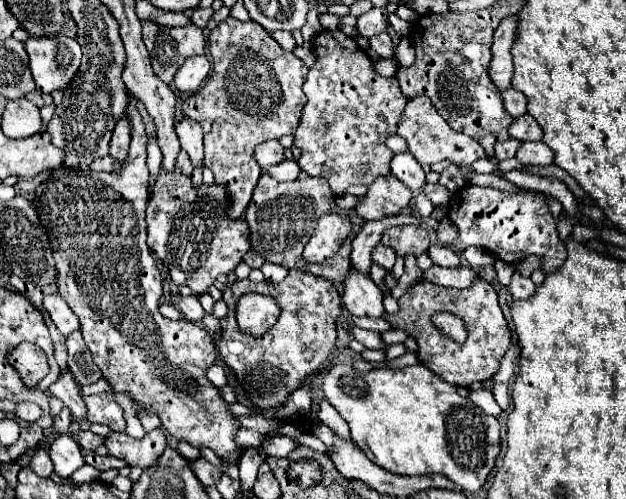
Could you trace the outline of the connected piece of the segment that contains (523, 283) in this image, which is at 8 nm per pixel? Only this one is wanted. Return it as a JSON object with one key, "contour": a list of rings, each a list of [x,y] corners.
{"contour":[[[516,272],[516,274],[512,276],[512,282],[510,282],[508,290],[510,290],[510,294],[512,294],[514,300],[526,300],[526,298],[530,298],[530,296],[534,294],[536,286],[532,284],[530,278],[524,278],[524,276],[520,276],[520,274]]]}

